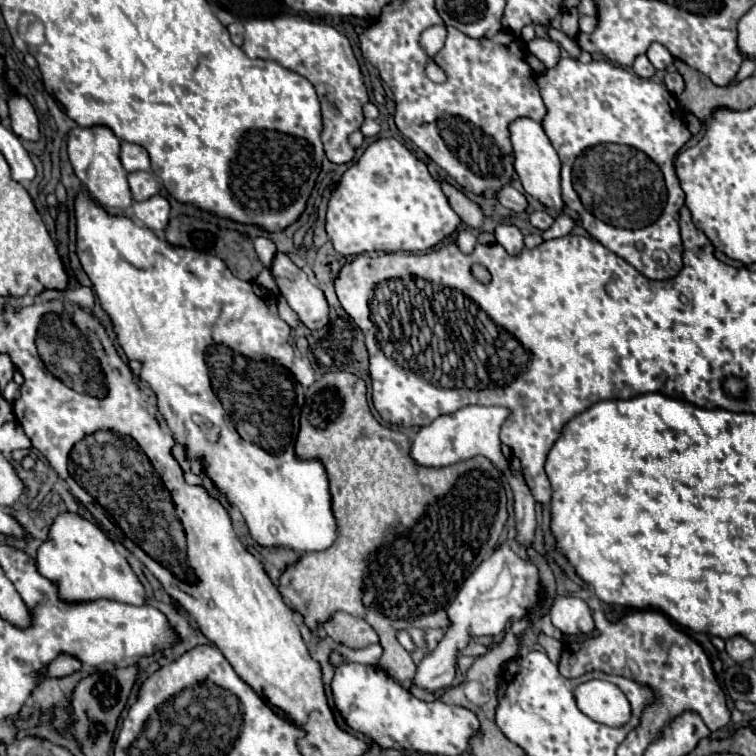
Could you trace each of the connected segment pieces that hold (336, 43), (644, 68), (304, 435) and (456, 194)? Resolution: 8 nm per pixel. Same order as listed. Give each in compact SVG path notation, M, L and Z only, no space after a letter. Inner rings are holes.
M290 15L249 19L244 28L246 35L242 49L248 57L276 61L282 67L306 77L314 85L322 105L322 143L326 157L332 163L348 163L354 157L354 147L348 143L348 135L360 129L364 121L362 107L370 101L348 37L331 25Z
M638 55L636 61L634 61L634 65L632 65L632 69L634 69L634 73L638 77L644 77L644 79L650 79L656 73L656 69L652 67L652 63L648 61L646 55Z
M336 371L336 373L326 373L324 377L320 377L306 393L306 403L302 407L300 413L300 431L298 431L298 439L296 439L296 457L298 459L318 459L326 473L328 473L328 481L330 481L330 495L332 495L332 513L336 517L338 523L338 537L336 541L326 549L326 551L312 551L312 553L302 553L292 565L286 567L286 571L282 573L280 581L278 581L278 589L282 593L282 597L286 601L290 601L290 605L294 605L294 609L304 617L304 623L310 631L314 631L318 625L324 625L326 621L332 619L332 615L336 611L346 611L350 615L362 617L366 623L370 623L374 627L374 631L380 637L380 645L384 649L382 653L382 669L390 669L390 673L394 673L394 677L398 677L398 681L402 681L402 685L410 687L416 665L412 663L410 653L404 651L404 647L398 643L396 633L400 629L432 629L432 627L442 627L446 629L448 619L446 619L446 605L450 605L450 601L456 597L458 589L462 587L462 583L466 581L466 577L486 559L486 555L492 553L492 549L498 545L498 537L504 529L504 523L508 519L508 509L506 509L506 491L502 485L502 477L500 471L486 459L486 457L474 457L470 461L460 461L458 465L448 465L442 469L426 469L422 465L414 465L414 461L410 459L408 451L410 451L410 443L408 437L400 431L392 431L382 427L370 413L368 401L366 401L366 385L360 377L346 373L346 371Z
M436 177L436 179L438 179L438 183L442 185L442 191L446 193L452 209L460 215L460 219L462 219L466 225L478 229L478 227L482 225L482 221L484 221L484 211L482 211L482 207L480 207L478 203L474 203L472 199L468 199L460 189L456 189L454 185L450 185L448 181L442 181L440 177Z

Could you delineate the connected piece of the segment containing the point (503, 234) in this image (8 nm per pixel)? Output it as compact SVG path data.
M500 223L496 227L496 243L500 243L508 253L520 253L524 249L524 235L516 225Z

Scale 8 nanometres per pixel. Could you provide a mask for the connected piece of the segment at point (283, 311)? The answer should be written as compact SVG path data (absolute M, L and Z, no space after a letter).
M282 297L277 299L277 310L280 313L280 317L292 327L292 329L296 329L296 325L300 323L300 319L298 319L298 315L292 311L290 305L286 303L286 300Z

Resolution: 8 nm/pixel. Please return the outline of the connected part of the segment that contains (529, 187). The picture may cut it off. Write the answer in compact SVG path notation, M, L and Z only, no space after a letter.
M518 117L508 129L510 129L512 147L514 147L514 169L522 181L524 191L536 197L546 207L564 209L564 203L560 199L560 159L550 139L546 137L542 125L528 117Z

